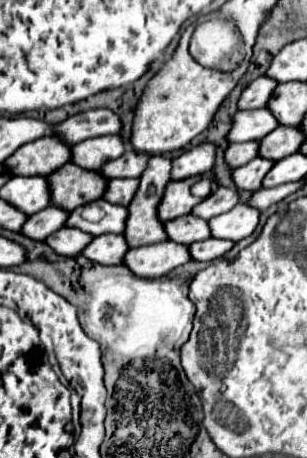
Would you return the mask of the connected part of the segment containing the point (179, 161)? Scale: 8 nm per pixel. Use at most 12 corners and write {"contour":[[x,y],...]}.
{"contour":[[212,144],[172,160],[170,180],[202,176],[214,166]]}

